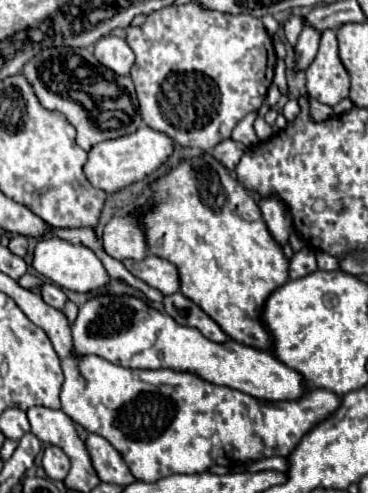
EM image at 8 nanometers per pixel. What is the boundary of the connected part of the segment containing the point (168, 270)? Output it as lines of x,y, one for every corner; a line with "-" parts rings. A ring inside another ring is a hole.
147,255
143,261
123,259
123,265
149,287
159,289
163,295
179,291
179,271
171,261
165,261
157,255

